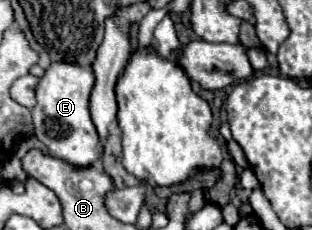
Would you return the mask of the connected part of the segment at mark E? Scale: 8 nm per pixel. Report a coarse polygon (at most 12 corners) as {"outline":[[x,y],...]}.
{"outline":[[52,63],[36,87],[34,135],[88,167],[92,69]]}

